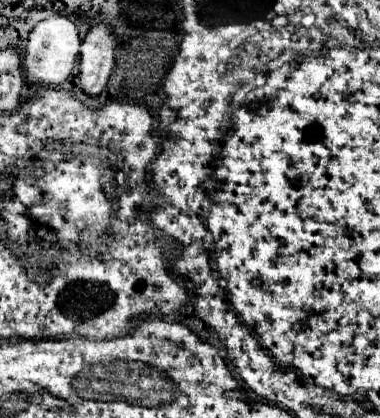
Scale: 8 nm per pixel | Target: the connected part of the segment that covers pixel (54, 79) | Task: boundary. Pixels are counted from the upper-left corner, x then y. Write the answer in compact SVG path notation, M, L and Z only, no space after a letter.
M49 16L47 20L39 22L31 34L29 34L29 42L25 48L25 60L23 66L27 68L27 84L41 84L41 86L61 86L65 84L65 80L71 76L73 72L73 64L75 58L79 54L81 48L81 36L79 30L75 26L75 22L69 16Z

